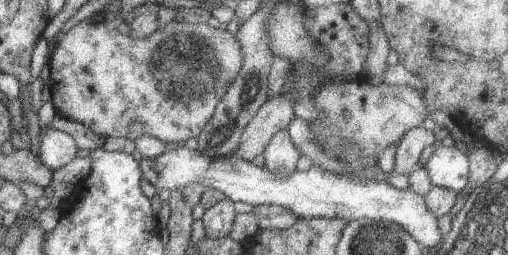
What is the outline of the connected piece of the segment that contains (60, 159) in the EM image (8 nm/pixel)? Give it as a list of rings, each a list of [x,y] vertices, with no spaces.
[[[48,128],[41,137],[38,157],[46,167],[56,170],[70,163],[76,157],[77,151],[75,139],[71,135]]]

